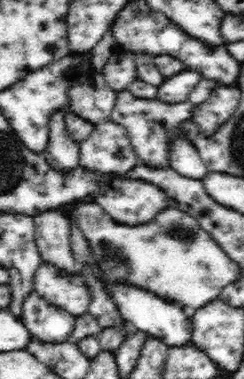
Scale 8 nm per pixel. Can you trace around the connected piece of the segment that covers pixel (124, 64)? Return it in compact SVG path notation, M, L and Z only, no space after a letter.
M116 49L108 56L103 67L103 78L111 89L117 91L127 90L129 83L138 79L137 66L131 51Z

